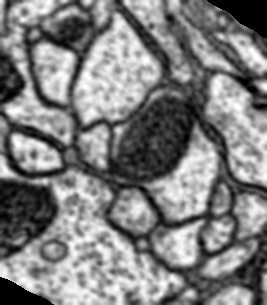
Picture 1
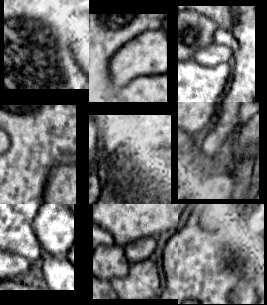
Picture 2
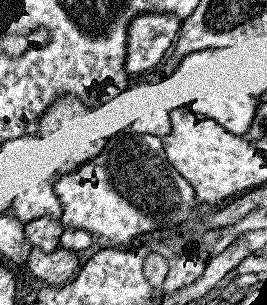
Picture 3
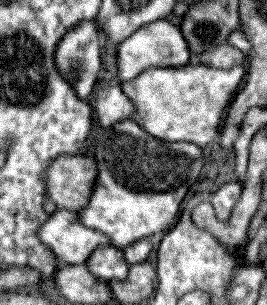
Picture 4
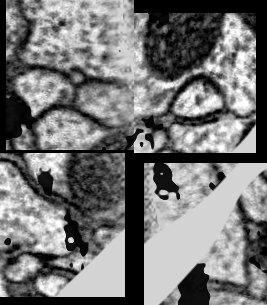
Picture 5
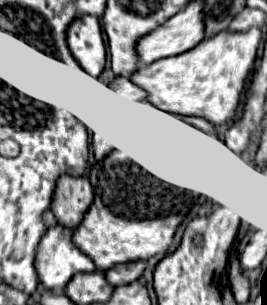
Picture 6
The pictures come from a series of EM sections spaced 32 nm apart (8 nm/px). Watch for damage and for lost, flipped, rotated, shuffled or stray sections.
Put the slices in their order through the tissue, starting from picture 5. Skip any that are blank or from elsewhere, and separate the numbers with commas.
5, 1, 6, 2, 3, 4

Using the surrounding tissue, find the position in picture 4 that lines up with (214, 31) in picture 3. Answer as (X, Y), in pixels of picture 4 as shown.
(136, 14)

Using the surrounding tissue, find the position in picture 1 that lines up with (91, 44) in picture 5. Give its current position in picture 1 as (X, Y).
(114, 261)

